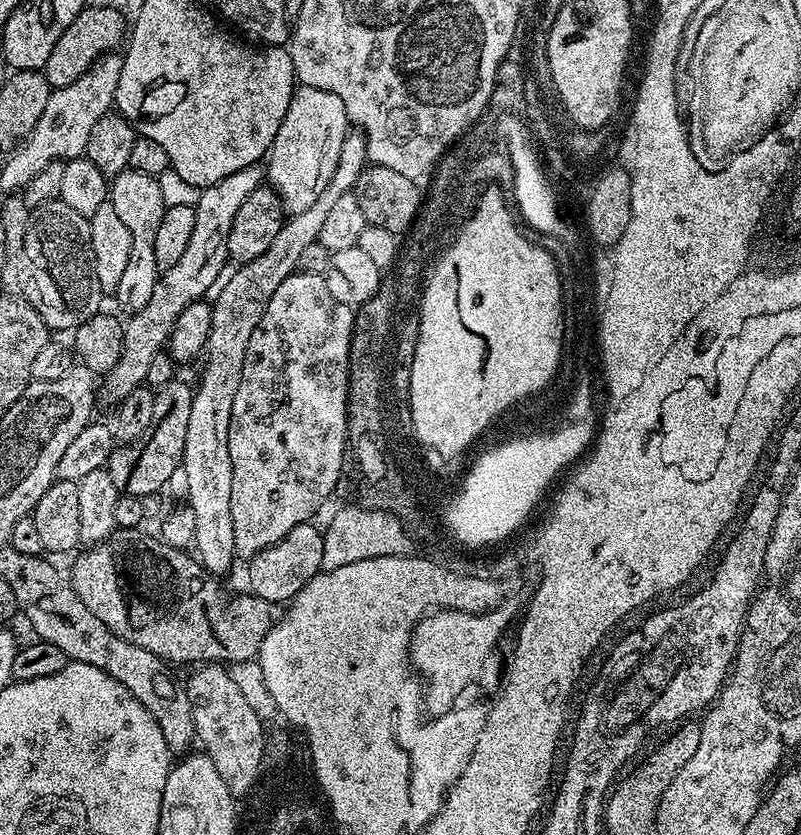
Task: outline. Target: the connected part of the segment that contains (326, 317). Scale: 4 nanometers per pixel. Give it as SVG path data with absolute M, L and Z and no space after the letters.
M295 271L274 290L274 298L266 306L258 326L254 326L254 334L250 334L250 346L246 346L246 358L242 362L242 382L238 382L238 390L234 390L234 410L230 410L230 518L234 524L234 546L241 557L251 558L262 550L274 546L294 526L307 524L312 515L328 500L328 495L341 483L338 474L340 463L340 447L343 443L344 427L344 391L348 388L348 355L352 341L352 322L354 312L349 305L338 302L334 294L326 286L323 276L309 272Z

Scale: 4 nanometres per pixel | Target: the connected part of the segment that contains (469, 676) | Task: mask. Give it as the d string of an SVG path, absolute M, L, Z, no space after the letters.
M433 610L428 613L427 616L424 617L423 620L420 620L419 622L416 623L416 629L412 631L412 642L410 645L410 663L415 669L415 671L418 673L421 681L425 685L428 684L430 687L432 687L432 697L429 698L427 697L426 700L426 708L429 713L432 714L443 714L449 709L453 707L452 704L456 700L456 695L459 694L460 691L463 690L463 688L468 688L471 686L472 683L475 682L476 679L479 678L480 675L483 674L484 672L484 667L487 666L488 663L491 662L492 660L492 651L495 650L496 648L496 640L500 640L504 636L504 616L503 616L503 611L500 610L493 610L490 612L466 612L463 610Z

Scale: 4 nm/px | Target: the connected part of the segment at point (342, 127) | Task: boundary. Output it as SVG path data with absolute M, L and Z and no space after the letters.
M303 86L293 92L286 118L266 157L267 183L280 196L288 216L310 210L322 198L326 186L330 186L330 178L334 178L334 170L338 170L338 154L342 154L342 142L349 130L346 106L342 106L338 94Z

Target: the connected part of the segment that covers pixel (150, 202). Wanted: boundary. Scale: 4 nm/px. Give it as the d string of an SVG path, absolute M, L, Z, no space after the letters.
M127 167L117 176L111 177L110 203L120 221L130 230L130 258L119 279L114 299L121 308L121 313L131 314L142 310L142 306L150 302L150 294L154 294L154 286L160 280L161 270L158 262L154 262L154 238L158 234L158 222L162 222L165 210L159 179Z

